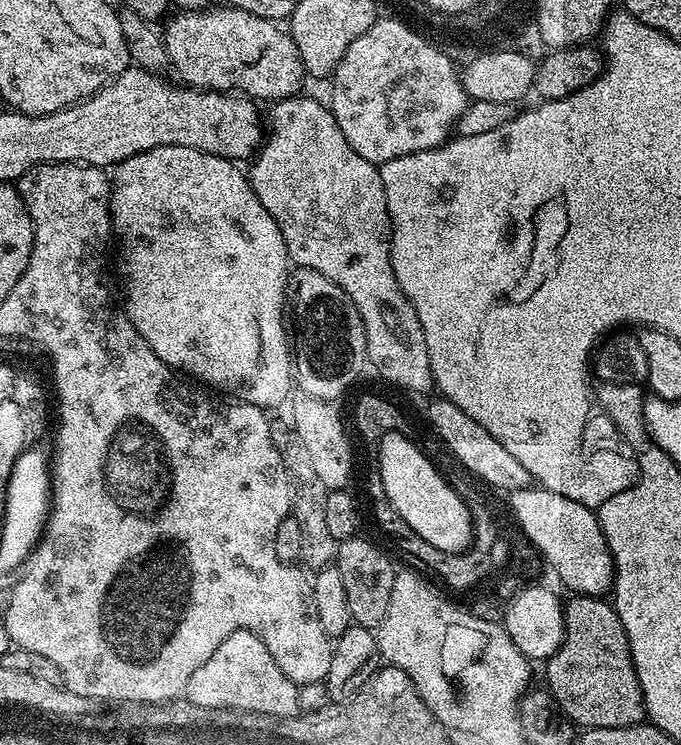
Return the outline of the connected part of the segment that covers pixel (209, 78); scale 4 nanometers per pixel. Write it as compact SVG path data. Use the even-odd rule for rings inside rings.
M225 6L225 8L213 7L211 10L199 12L181 11L172 21L167 21L168 29L163 29L164 44L168 47L168 59L171 67L180 71L179 79L187 82L191 87L201 90L215 90L218 92L232 92L243 94L257 101L275 102L288 100L297 95L306 81L304 64L300 61L300 55L296 49L291 35L284 32L273 21L256 15L255 12L247 12L241 8Z

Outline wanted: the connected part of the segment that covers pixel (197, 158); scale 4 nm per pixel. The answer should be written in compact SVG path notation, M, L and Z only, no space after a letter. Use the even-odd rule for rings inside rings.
M177 144L149 148L147 152L140 152L136 156L120 161L115 165L114 175L110 180L112 231L115 239L117 241L120 239L120 244L124 247L124 272L128 275L129 313L127 312L127 315L132 325L140 332L140 337L152 347L154 354L158 354L158 358L162 358L162 362L169 368L197 376L201 380L199 381L201 385L209 384L209 386L204 385L209 389L221 388L222 391L229 392L232 395L229 397L237 401L271 410L278 407L284 399L287 401L288 391L294 388L294 360L290 355L290 336L289 333L288 336L284 333L290 261L279 226L266 210L266 206L262 206L258 194L252 189L251 179L245 173L243 176L236 168L239 167L233 161L223 160L220 156L209 152L199 152L197 148L187 148Z

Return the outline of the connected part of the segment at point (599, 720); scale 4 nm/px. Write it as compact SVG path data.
M594 596L571 597L564 609L564 640L553 656L548 657L548 688L555 707L559 709L572 724L581 729L590 728L625 728L639 724L645 719L644 695L638 682L636 667L632 661L632 651L628 645L628 635L622 626L620 616L607 599Z

